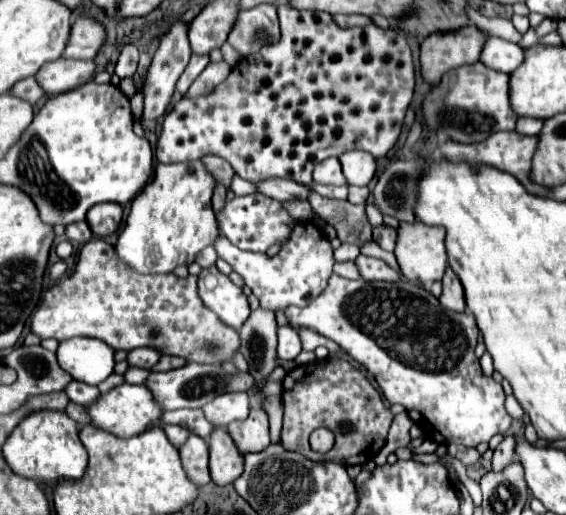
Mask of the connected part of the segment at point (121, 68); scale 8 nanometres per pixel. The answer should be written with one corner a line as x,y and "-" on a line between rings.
124,45
116,63
116,75
120,79
132,77
136,73
136,65
138,65
138,49
134,45

